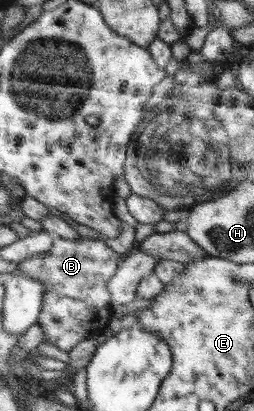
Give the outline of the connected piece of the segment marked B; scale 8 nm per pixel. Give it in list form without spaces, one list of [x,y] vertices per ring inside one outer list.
[[[54,236],[47,253],[33,255],[18,265],[17,271],[39,280],[43,285],[43,302],[37,325],[43,329],[49,349],[70,352],[81,340],[99,336],[110,324],[113,312],[107,283],[124,255],[113,251],[103,240],[63,239]]]

